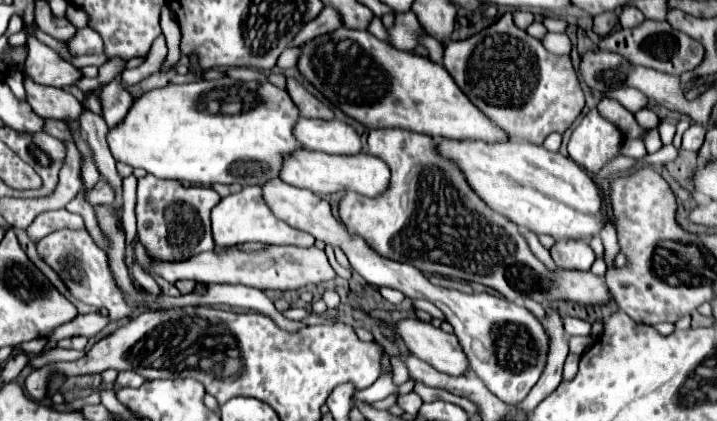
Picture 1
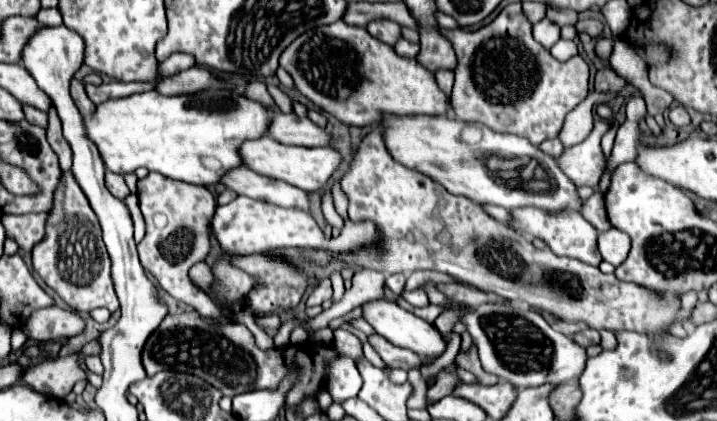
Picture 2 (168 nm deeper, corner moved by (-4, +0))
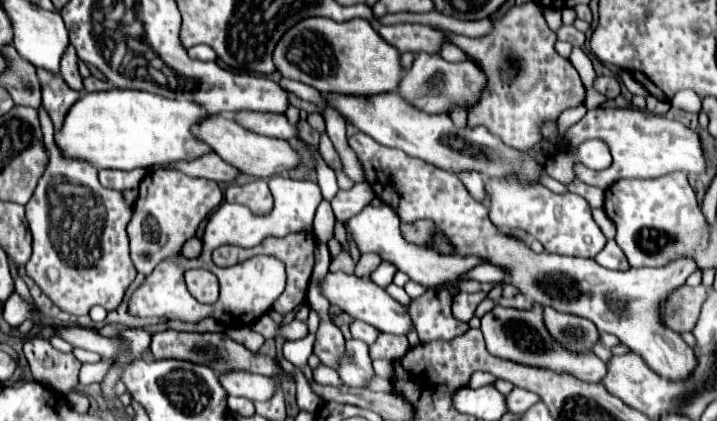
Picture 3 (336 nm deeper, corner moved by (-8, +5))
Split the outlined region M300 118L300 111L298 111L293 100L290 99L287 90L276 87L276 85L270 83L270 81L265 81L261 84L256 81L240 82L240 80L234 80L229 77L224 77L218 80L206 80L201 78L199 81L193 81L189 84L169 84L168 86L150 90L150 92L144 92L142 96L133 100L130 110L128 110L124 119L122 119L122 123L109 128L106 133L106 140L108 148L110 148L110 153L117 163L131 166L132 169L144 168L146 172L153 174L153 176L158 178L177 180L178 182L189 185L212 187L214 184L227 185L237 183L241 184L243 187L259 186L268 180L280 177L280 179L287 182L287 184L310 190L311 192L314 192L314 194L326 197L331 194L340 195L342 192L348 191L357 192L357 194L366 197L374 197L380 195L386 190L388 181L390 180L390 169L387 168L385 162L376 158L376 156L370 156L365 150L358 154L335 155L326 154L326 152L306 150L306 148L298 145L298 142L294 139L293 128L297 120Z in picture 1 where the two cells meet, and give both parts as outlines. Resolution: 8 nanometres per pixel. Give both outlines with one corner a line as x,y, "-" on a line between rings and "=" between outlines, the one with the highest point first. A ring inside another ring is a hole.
229,77
218,80
206,80
201,78
199,81
193,81
189,84
169,84
168,86
150,90
150,92
144,92
142,96
133,100
130,110
128,110
124,119
122,119
122,123
109,128
106,133
106,140
108,148
110,148
110,153
117,163
131,166
132,169
144,168
146,172
158,178
177,180
178,182
189,185
206,187
212,187
214,184
227,185
235,183
241,184
243,187
259,186
268,180
279,177
280,170
282,169
282,158
295,149
301,148
296,139
294,139
293,133
293,128
300,118
300,111
298,111
293,100
290,99
287,90
276,87
276,85
270,83
270,81
265,81
261,84
256,81
240,82
240,80
234,80
=
301,147
282,158
279,177
287,184
297,186
321,196
340,195
342,192
357,192
366,197
380,195
387,188
390,169
385,162
364,151
351,155
326,154

